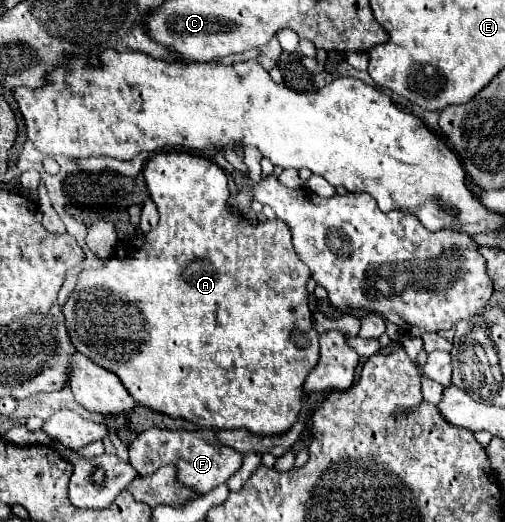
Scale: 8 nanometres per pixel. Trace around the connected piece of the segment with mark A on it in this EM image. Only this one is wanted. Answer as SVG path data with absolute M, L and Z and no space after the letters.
M185 151L157 153L147 161L143 175L145 175L149 195L159 209L159 223L155 229L151 229L145 235L119 241L111 259L107 259L103 267L79 273L79 281L63 307L71 343L75 345L77 351L87 355L93 363L113 371L121 379L129 395L137 403L153 411L165 413L169 417L181 417L201 427L213 427L213 429L245 427L257 435L285 433L297 421L297 415L303 403L301 387L305 383L305 377L317 365L317 359L319 359L319 335L311 321L311 311L309 311L307 291L305 291L305 285L311 273L293 251L289 227L285 227L285 223L281 223L279 219L251 225L240 214L229 211L227 199L231 193L227 185L229 183L227 173L207 157L189 155Z

